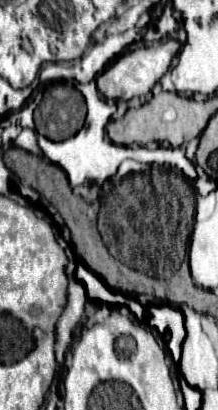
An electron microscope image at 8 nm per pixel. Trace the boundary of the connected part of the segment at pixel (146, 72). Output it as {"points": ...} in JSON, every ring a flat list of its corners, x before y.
{"points":[[168,38,164,44,160,46,146,46,146,48,136,48,130,50,126,54,122,54,118,60,114,60,96,80,98,90,106,96,106,98,114,98,114,100,132,100,132,98,142,98,146,96,154,84,160,82,160,78,170,70,174,56,180,52,182,42,178,38]]}

